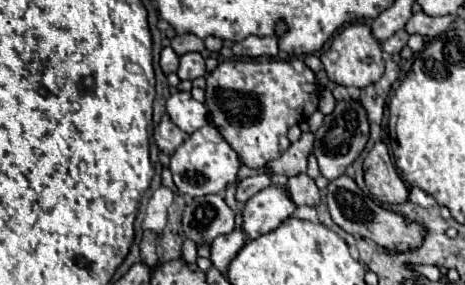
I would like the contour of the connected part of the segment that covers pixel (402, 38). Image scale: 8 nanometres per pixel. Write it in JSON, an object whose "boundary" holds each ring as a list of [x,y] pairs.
{"boundary":[[[399,30],[399,32],[395,32],[389,40],[385,40],[385,42],[381,44],[381,48],[383,48],[383,52],[387,52],[387,54],[395,54],[395,52],[401,52],[401,48],[407,44],[407,40],[409,40],[409,34],[407,34],[405,30]]]}

